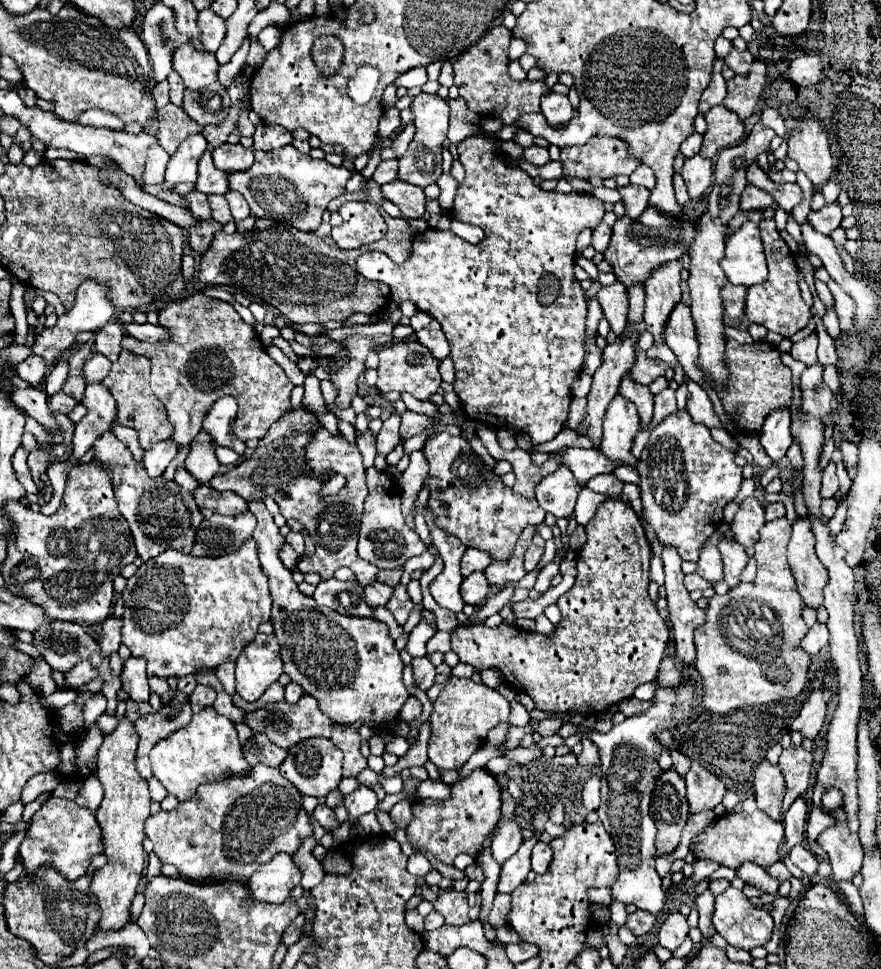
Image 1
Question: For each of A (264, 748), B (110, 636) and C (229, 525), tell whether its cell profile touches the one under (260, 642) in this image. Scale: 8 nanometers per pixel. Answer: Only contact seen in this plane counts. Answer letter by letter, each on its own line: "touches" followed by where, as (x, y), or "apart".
A: apart
B: apart
C: apart

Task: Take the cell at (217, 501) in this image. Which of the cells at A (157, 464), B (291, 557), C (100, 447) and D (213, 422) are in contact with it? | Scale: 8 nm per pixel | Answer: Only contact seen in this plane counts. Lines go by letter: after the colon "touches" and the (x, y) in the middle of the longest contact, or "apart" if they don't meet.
A: apart
B: apart
C: touches (197, 506)
D: apart

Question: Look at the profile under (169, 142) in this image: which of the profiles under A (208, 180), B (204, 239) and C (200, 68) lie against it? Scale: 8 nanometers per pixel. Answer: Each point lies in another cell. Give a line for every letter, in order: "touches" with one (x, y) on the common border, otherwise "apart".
A: apart
B: apart
C: apart

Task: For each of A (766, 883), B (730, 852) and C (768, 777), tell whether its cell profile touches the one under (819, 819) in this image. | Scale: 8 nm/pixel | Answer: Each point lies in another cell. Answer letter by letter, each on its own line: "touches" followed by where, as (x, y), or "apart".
A: apart
B: apart
C: apart

